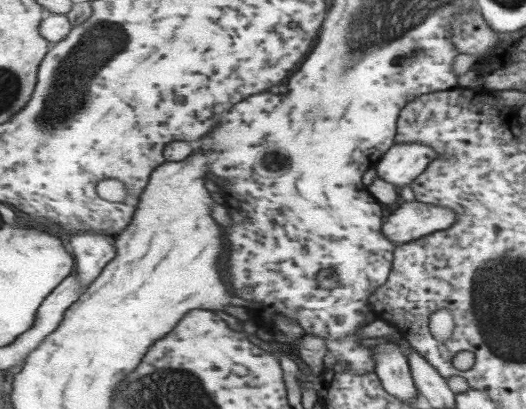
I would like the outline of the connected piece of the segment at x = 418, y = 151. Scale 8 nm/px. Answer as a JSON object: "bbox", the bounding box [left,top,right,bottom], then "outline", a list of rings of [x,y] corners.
{"bbox":[377,142,437,186],"outline":[[[405,142],[393,146],[383,156],[377,170],[383,180],[395,186],[407,186],[413,180],[417,180],[437,157],[436,149],[427,144]]]}

